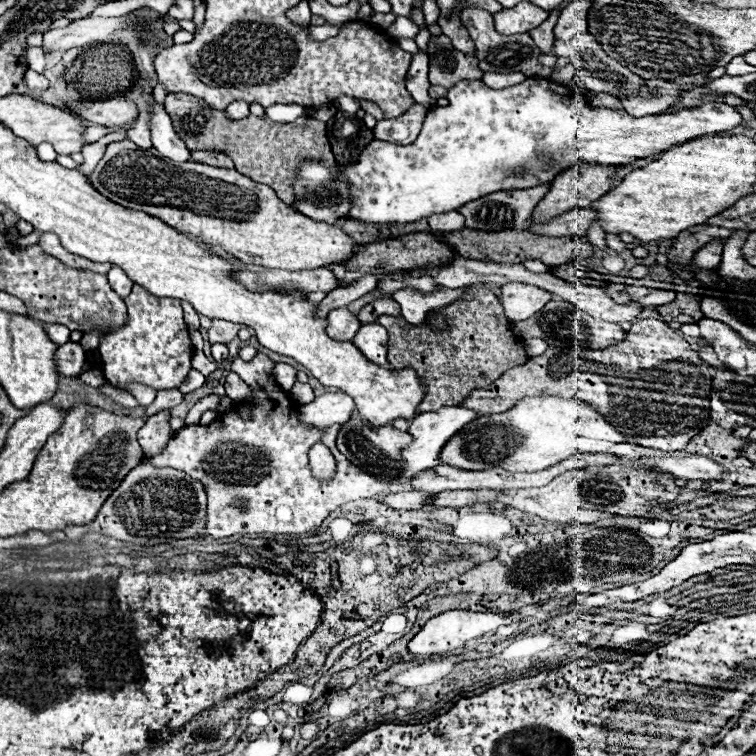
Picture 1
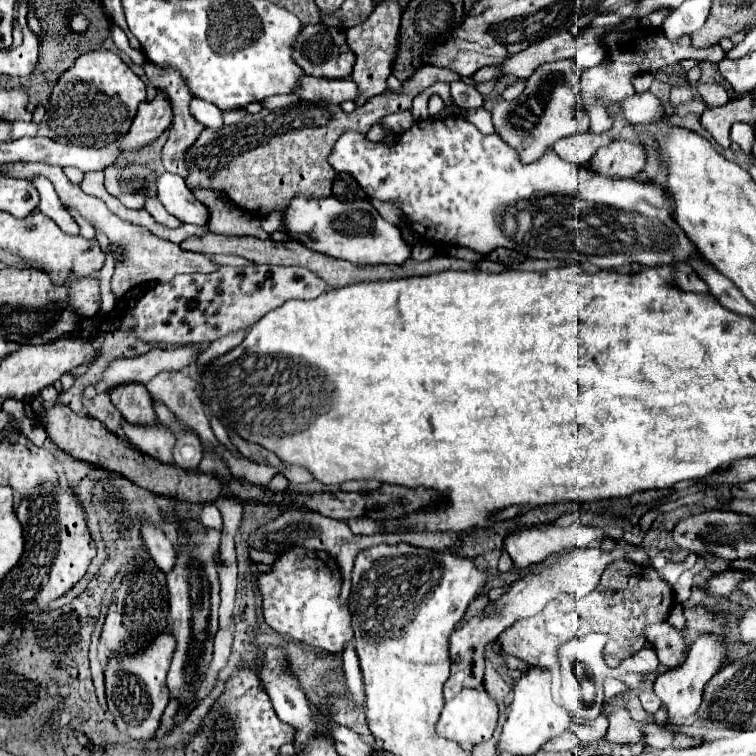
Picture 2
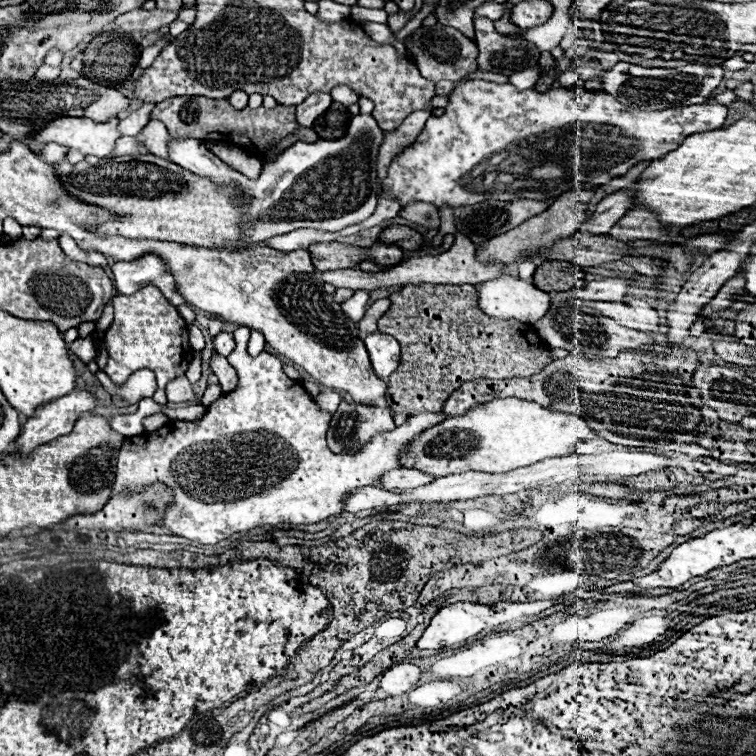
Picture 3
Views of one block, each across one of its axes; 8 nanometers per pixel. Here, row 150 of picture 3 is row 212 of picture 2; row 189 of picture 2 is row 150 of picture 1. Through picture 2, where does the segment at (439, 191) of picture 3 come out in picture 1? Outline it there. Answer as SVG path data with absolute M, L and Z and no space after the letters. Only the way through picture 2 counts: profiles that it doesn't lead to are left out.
M528 78L522 84L502 90L492 90L482 80L462 80L462 84L448 90L446 98L448 106L434 106L428 110L422 132L412 144L400 146L384 140L372 140L362 150L358 162L334 172L334 176L344 178L350 188L352 208L346 218L366 224L416 222L432 214L458 210L460 206L492 192L532 188L552 182L560 170L576 164L622 166L636 158L660 154L686 140L734 130L742 124L742 116L732 106L722 102L708 102L700 108L686 108L672 114L634 118L624 110L616 112L608 108L592 108L588 100L574 94L572 88L544 78Z

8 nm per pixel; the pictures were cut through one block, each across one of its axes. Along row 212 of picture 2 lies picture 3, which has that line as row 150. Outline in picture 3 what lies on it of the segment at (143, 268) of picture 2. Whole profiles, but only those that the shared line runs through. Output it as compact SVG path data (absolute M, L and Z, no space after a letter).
M64 116L48 122L48 126L34 134L34 138L40 144L58 142L84 154L108 158L116 146L116 140L122 136L118 132L118 122L118 118L110 118L108 122L94 122L90 118Z

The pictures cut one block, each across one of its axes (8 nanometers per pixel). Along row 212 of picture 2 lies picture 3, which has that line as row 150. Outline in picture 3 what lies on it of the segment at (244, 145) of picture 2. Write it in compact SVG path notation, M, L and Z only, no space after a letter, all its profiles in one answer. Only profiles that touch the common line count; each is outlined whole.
M176 96L162 104L156 104L150 118L160 120L174 138L196 138L196 140L230 138L234 144L248 148L254 156L260 156L262 162L270 162L276 158L274 154L270 154L270 146L280 142L288 134L294 134L294 128L296 128L296 134L300 134L302 142L318 140L318 136L312 128L298 130L294 106L284 106L284 104L278 104L272 110L266 110L264 106L256 108L256 110L252 110L252 108L234 110L228 100L214 100L214 98L206 98L206 96Z

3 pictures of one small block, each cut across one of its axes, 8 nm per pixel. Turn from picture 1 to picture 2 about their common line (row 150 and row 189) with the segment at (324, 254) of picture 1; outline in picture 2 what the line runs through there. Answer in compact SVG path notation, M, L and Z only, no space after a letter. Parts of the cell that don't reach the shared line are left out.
M128 164L106 170L106 190L130 210L142 210L146 196L156 198L158 174L148 166Z

